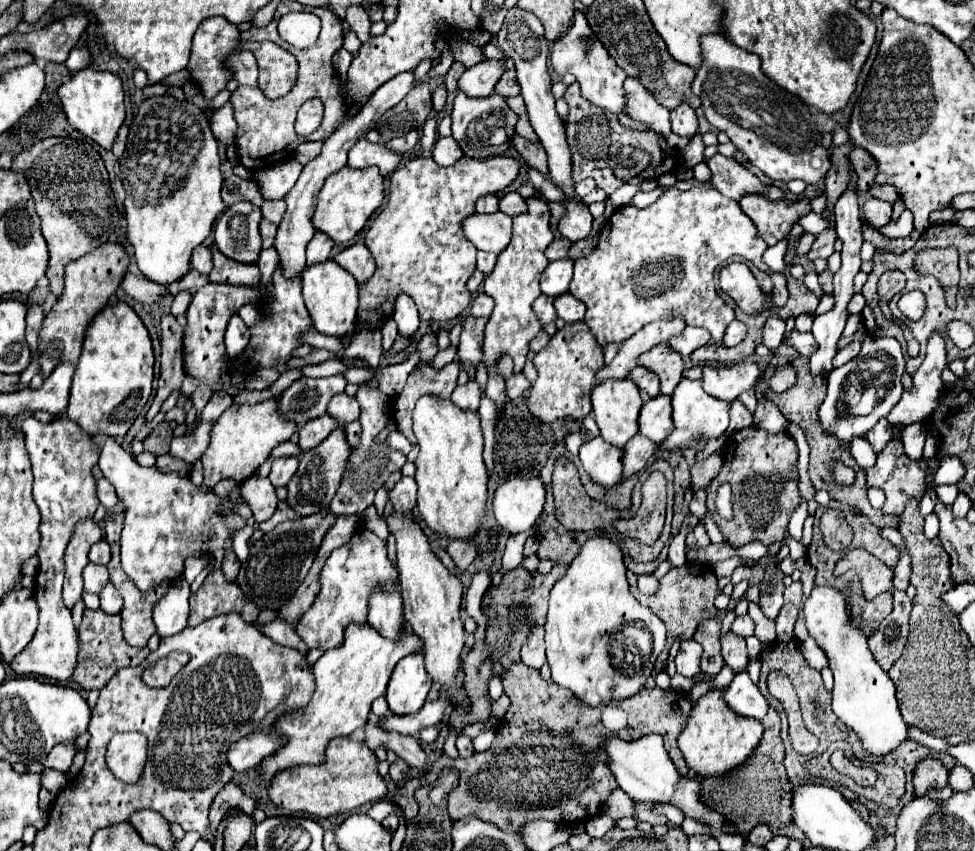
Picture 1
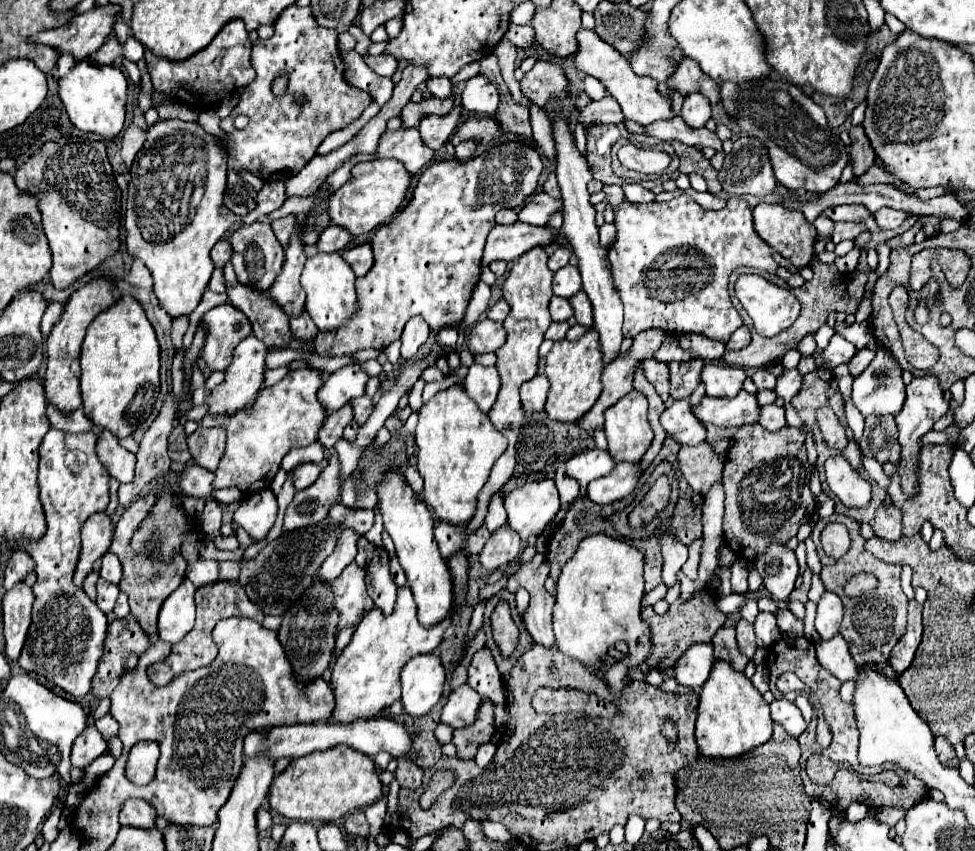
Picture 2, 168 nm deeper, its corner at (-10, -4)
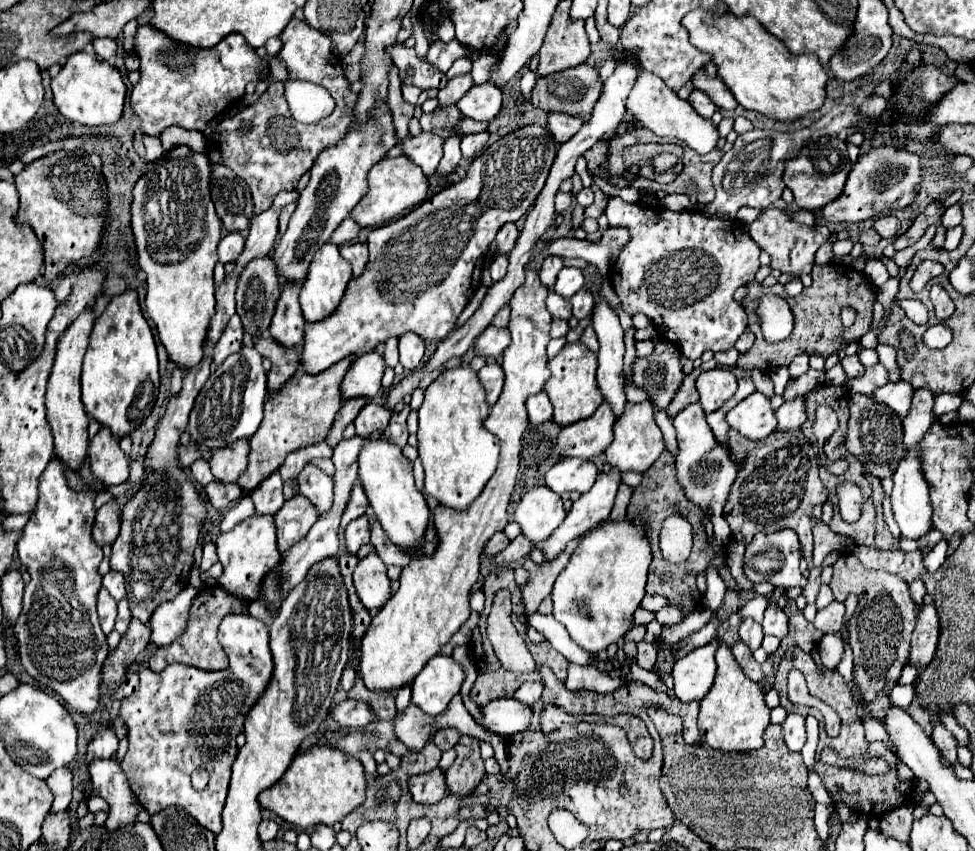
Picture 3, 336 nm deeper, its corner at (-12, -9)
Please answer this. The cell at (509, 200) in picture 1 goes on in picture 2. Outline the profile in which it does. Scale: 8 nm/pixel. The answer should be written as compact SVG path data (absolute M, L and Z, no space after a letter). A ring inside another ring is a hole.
M545 191L535 193L529 201L519 209L519 221L531 225L547 225L551 215L561 209L561 199L549 197Z

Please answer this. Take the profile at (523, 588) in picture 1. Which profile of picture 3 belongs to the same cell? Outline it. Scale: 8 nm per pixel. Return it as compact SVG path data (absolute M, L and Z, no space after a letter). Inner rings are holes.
M463 734L455 746L455 752L457 752L457 758L447 768L445 780L451 792L467 794L479 784L481 776L485 774L483 758L479 754L479 740Z

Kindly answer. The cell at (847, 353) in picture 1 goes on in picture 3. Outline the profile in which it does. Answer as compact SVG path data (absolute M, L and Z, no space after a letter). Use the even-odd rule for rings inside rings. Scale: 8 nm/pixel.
M875 364L875 366L869 366L865 368L865 372L859 376L859 378L849 378L847 380L847 388L851 394L871 394L871 390L887 384L889 378L887 378L887 370L881 366L881 364Z

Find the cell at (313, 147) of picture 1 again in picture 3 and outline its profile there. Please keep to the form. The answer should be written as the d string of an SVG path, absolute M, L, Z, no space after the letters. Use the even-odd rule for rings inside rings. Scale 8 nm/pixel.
M391 64L391 70L389 70L389 94L387 94L387 100L385 100L385 102L387 102L387 106L389 106L391 114L393 114L393 124L395 124L397 132L399 132L399 136L405 138L405 136L409 134L407 122L409 122L409 118L413 116L415 106L411 106L411 104L407 104L407 102L403 100L399 74L397 74L397 68L395 68L393 64Z

